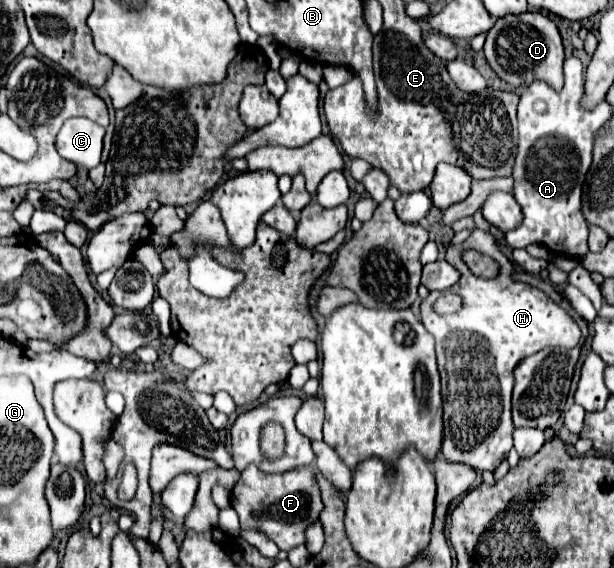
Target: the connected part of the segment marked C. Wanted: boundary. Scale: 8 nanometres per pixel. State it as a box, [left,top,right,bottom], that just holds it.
[56,118,104,170]

